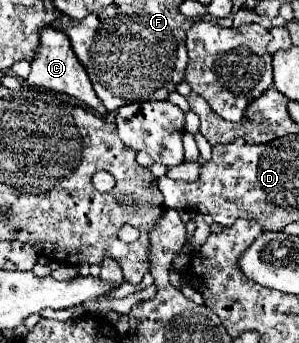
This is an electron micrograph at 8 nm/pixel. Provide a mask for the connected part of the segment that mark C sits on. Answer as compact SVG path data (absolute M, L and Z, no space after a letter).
M47 27L45 31L41 31L41 47L39 47L39 53L37 53L35 61L31 63L31 73L27 77L27 83L29 85L37 85L37 87L45 87L45 89L51 89L51 91L57 91L57 93L71 95L77 101L81 101L87 107L91 107L95 113L99 113L103 117L107 115L107 109L95 97L95 91L91 87L91 81L89 81L87 73L85 73L85 69L81 67L81 63L77 61L75 53L73 53L73 49L69 45L69 39L61 31L55 31L51 27Z

